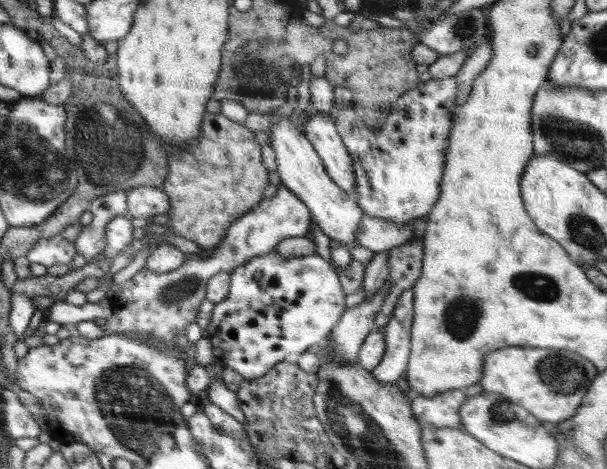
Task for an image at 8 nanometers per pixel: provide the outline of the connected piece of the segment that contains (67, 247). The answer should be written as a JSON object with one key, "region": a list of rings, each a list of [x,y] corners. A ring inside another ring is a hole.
{"region":[[[60,233],[34,244],[32,251],[27,253],[26,259],[30,263],[40,263],[48,268],[58,263],[76,262],[77,253],[74,242],[67,241]]]}

